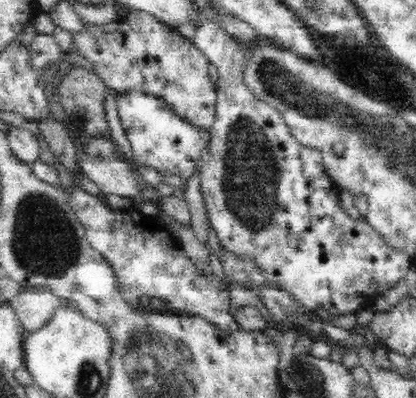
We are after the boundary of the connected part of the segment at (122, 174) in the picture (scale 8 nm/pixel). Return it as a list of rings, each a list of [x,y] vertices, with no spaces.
[[[82,154],[78,159],[81,173],[97,184],[99,193],[134,201],[141,194],[141,179],[124,160]]]

